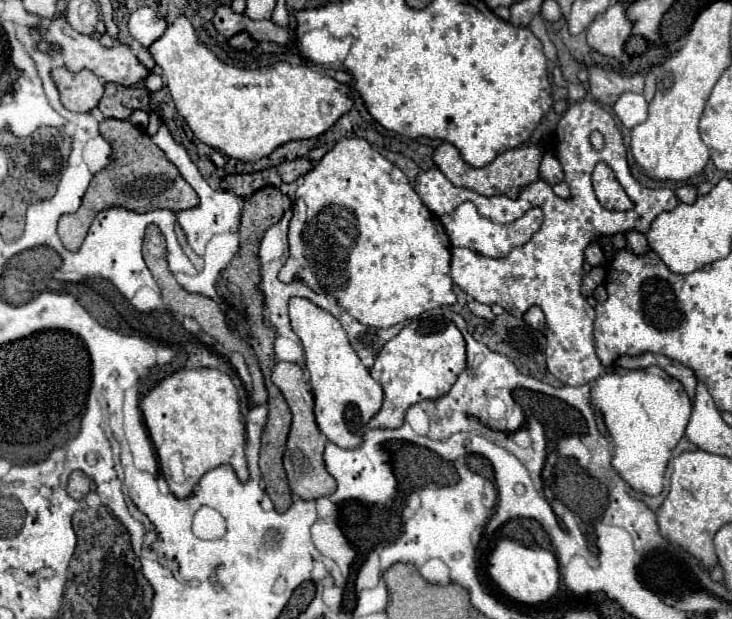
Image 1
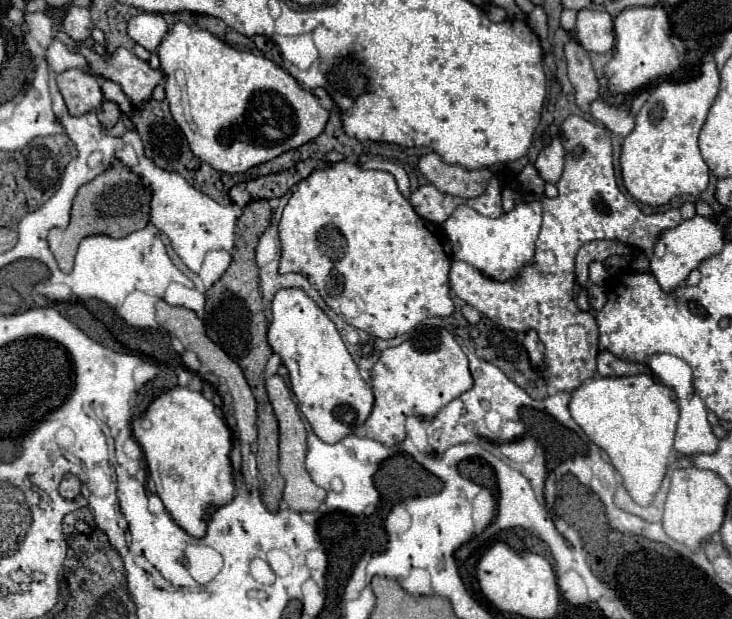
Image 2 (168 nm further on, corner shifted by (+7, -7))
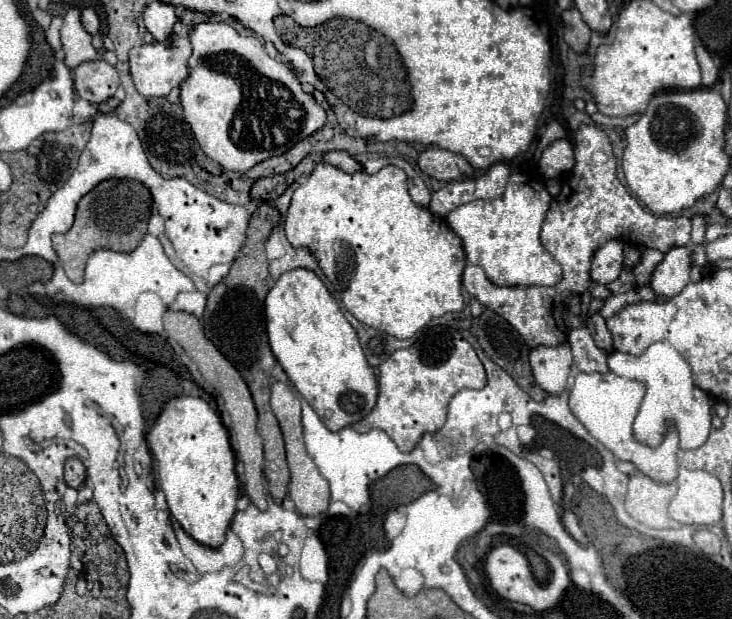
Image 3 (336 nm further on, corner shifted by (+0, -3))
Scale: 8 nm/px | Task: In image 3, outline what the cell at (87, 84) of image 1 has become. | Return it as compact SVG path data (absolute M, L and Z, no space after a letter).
M103 58L79 64L73 70L73 80L77 94L91 104L105 102L115 94L121 84L115 66L111 66Z

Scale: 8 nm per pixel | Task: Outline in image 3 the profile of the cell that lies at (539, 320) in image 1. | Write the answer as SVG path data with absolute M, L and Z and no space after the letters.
M561 344L561 346L539 346L535 350L531 350L529 356L529 364L531 364L531 372L535 376L535 382L541 386L541 390L545 390L547 394L559 396L565 386L567 386L567 376L571 372L571 350L569 344Z

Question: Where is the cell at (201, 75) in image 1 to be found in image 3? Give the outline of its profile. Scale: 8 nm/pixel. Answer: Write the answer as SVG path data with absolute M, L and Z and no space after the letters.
M229 24L193 26L189 78L181 86L183 116L203 152L225 170L247 172L255 164L279 156L325 124L325 110L305 94L295 72L267 56L257 36L241 36Z

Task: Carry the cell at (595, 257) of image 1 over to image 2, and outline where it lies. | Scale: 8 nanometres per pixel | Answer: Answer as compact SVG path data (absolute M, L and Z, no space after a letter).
M592 262L590 264L590 280L594 284L604 284L606 280L606 270L604 270L604 264L602 262Z

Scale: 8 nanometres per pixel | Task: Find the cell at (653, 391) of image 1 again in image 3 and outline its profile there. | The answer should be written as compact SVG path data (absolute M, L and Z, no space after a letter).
M579 372L575 376L575 384L569 392L569 408L577 416L577 420L591 432L591 436L595 436L595 440L599 440L617 458L633 462L643 474L647 474L649 478L653 478L657 482L673 482L677 478L677 470L679 470L679 466L677 466L677 452L679 452L677 432L669 430L659 448L643 446L633 438L631 426L637 416L639 404L643 400L643 392L645 392L643 384L621 378L613 372L607 372L607 374Z

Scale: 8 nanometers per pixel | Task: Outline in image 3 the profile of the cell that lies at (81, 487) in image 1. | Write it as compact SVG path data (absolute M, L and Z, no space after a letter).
M69 458L65 462L65 482L71 488L79 488L85 482L85 466L79 458Z

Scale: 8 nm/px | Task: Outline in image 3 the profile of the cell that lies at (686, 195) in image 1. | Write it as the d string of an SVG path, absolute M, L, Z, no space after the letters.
M695 216L693 220L693 232L691 232L691 242L693 244L703 244L705 242L705 220L703 220L703 216Z

